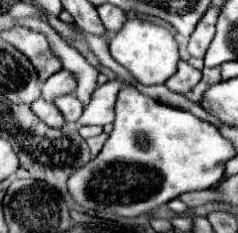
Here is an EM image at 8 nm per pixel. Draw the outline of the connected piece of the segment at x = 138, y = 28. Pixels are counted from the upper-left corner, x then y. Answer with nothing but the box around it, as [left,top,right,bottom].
[110,19,180,85]

